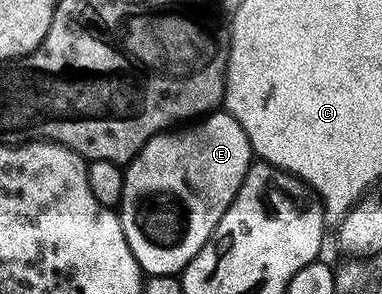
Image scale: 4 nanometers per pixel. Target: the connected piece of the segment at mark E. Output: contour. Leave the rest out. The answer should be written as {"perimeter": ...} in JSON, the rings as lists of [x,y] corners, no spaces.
{"perimeter":[[[214,111],[188,127],[157,133],[124,166],[119,216],[142,274],[180,274],[211,239],[255,161],[245,130],[228,111]]]}

